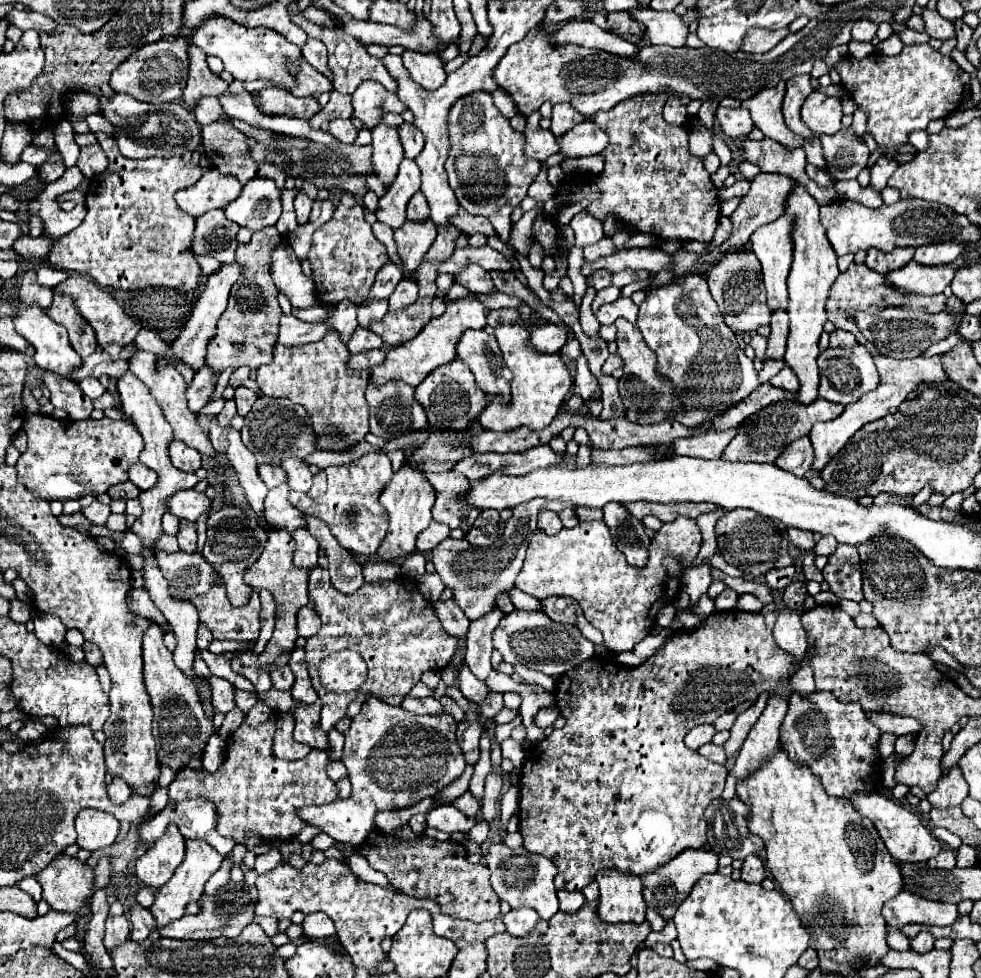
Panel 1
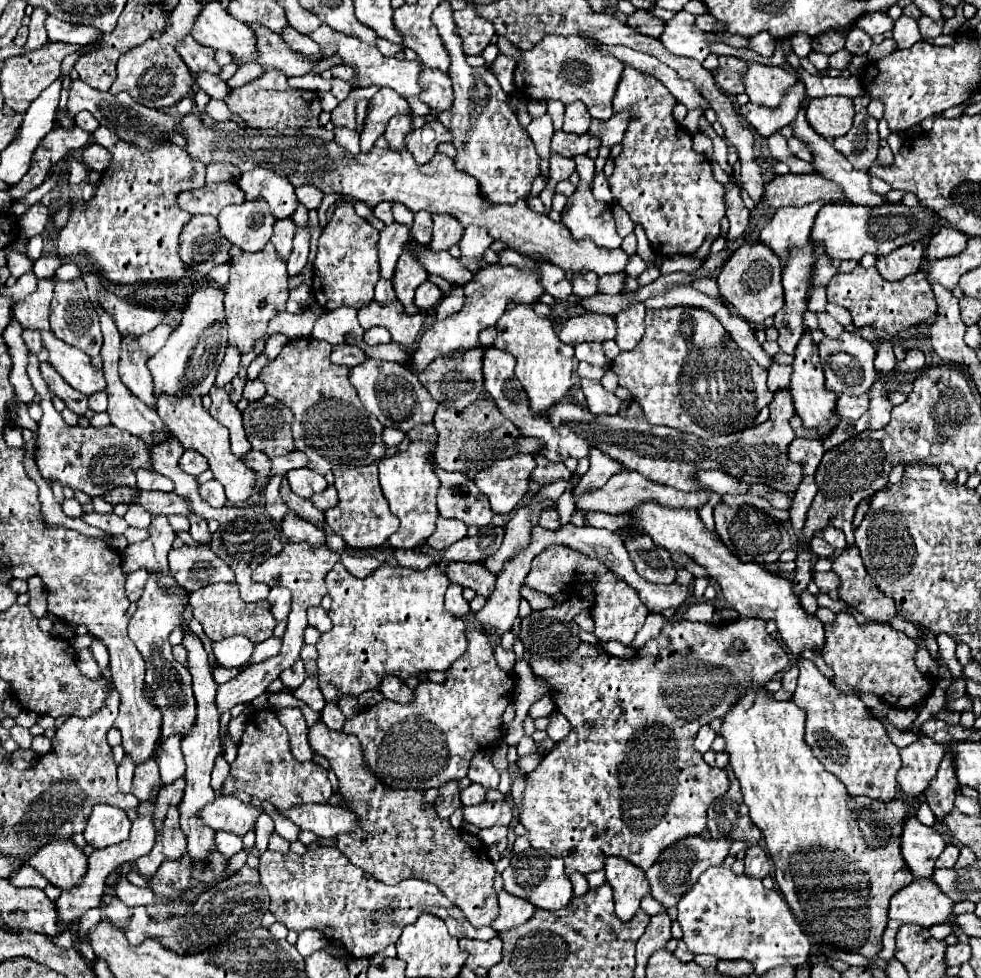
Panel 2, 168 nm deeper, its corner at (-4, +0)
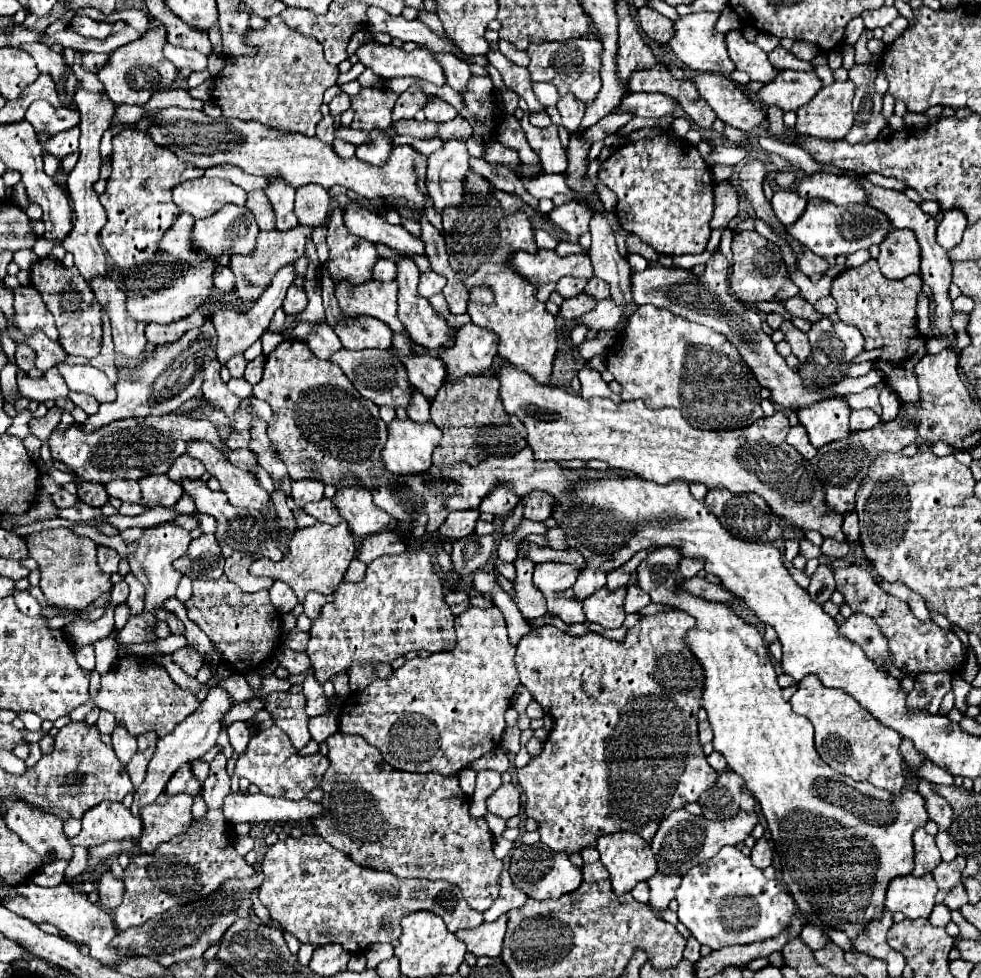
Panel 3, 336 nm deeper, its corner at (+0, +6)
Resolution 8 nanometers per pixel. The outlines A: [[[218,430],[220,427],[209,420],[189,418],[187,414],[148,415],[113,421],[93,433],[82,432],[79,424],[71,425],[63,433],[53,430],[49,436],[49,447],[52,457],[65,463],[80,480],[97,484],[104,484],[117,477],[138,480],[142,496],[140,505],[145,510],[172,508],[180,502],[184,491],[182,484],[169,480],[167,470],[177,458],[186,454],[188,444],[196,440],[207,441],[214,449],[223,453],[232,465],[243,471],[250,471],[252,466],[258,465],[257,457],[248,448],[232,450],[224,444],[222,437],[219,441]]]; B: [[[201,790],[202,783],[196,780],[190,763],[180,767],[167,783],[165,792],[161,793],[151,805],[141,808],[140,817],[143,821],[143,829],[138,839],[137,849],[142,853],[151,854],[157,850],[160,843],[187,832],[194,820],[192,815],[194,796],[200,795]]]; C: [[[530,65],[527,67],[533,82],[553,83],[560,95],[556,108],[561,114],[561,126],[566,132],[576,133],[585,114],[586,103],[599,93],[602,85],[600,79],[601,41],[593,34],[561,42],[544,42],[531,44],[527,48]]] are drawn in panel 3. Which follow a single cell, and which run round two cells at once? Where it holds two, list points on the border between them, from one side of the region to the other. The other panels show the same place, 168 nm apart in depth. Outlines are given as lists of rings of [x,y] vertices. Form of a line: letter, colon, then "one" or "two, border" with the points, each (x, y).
A: two, border (165, 474), (152, 473), (142, 476), (138, 480)
B: two, border (165, 792), (173, 794), (187, 792), (193, 796)
C: two, border (560, 96), (569, 93), (585, 104)

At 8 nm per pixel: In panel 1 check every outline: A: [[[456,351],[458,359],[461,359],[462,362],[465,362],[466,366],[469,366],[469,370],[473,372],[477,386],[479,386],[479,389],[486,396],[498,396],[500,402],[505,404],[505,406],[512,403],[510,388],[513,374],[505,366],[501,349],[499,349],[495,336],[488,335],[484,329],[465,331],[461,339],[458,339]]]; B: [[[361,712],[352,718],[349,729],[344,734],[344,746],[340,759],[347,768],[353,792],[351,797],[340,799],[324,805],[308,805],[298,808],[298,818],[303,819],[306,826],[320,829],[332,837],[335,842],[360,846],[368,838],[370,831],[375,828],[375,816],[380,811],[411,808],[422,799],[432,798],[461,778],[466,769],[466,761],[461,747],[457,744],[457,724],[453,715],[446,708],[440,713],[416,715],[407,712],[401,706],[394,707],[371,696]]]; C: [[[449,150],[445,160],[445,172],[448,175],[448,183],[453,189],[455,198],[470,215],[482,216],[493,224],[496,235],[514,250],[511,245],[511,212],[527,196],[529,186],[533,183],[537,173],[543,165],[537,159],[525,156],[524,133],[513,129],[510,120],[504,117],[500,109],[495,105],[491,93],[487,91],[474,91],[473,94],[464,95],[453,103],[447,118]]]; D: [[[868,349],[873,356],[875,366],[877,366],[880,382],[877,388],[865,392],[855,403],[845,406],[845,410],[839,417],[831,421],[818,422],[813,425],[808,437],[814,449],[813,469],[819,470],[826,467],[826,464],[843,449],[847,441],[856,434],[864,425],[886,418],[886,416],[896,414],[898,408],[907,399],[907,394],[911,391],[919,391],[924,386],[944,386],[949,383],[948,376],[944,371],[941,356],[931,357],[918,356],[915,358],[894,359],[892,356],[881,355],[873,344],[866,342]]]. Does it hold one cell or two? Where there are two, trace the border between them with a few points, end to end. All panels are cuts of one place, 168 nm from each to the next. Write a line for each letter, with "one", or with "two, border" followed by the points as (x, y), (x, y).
A: one
B: one
C: one
D: one

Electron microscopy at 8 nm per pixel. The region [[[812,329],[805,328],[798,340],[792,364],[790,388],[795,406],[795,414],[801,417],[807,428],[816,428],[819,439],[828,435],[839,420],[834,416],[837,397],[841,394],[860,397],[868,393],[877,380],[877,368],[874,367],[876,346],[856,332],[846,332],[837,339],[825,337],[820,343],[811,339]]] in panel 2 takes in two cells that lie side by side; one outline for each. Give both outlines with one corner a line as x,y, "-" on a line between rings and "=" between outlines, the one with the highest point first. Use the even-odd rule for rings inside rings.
805,328
801,339
798,340
788,388
790,388
791,396
793,396
795,414
801,417
805,427
816,428
819,431
818,438
823,439
839,423
839,420
834,416
834,408
838,395
826,390
824,372
818,354
818,344
814,343
813,339
811,339
811,331
812,329
=
846,332
837,339
825,337
818,343
818,354
824,372
826,390
836,395
860,397
868,393
877,380
877,368
874,367
876,346
856,332

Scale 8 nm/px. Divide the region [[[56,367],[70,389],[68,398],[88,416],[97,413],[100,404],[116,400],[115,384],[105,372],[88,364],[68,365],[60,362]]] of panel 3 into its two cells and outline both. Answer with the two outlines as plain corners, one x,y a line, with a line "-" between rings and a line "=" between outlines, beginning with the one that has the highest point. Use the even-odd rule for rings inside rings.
60,362
56,365
70,391
81,392
94,397
100,404
116,400
116,387
105,372
85,365
68,365
=
70,391
68,398
75,404
75,407
81,408
82,412
87,413
88,416
97,413
100,407
100,403
94,397
85,393

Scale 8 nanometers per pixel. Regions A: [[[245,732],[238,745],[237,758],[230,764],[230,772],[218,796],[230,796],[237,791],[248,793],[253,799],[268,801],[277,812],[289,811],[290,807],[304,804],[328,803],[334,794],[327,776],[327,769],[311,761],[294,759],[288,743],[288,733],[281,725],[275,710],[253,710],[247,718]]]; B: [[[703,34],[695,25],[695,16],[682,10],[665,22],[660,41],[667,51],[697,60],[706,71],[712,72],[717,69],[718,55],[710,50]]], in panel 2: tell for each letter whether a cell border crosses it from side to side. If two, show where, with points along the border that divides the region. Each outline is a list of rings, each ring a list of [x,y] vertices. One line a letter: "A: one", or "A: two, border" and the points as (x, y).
A: one
B: one

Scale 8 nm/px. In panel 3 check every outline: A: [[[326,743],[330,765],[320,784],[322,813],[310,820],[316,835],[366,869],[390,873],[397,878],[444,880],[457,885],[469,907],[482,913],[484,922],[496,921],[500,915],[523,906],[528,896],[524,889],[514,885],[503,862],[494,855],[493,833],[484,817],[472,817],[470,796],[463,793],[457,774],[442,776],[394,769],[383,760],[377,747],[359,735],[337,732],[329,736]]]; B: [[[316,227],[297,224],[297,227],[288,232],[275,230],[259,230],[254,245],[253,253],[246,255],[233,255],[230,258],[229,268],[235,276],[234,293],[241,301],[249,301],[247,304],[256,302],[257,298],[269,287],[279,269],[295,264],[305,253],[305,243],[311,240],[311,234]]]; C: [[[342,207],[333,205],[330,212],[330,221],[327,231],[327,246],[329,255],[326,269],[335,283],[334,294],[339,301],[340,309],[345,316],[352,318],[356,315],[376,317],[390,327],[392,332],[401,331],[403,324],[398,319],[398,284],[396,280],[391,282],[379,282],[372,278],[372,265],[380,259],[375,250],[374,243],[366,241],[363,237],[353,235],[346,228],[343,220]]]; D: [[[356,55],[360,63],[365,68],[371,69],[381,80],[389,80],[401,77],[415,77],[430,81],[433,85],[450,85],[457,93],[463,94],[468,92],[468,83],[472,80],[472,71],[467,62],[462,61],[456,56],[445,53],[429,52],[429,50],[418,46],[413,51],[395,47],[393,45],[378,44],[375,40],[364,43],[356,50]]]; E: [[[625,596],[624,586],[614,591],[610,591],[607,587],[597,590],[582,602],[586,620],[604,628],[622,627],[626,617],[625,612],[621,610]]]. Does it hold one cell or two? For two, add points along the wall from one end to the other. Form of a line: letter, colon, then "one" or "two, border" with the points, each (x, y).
A: two, border (504, 870), (500, 874), (499, 890), (496, 897), (492, 904), (482, 913)
B: one
C: two, border (371, 277), (369, 280), (360, 281), (357, 284), (345, 279), (335, 284)
D: two, border (436, 54), (435, 57), (443, 69), (446, 83)
E: one

